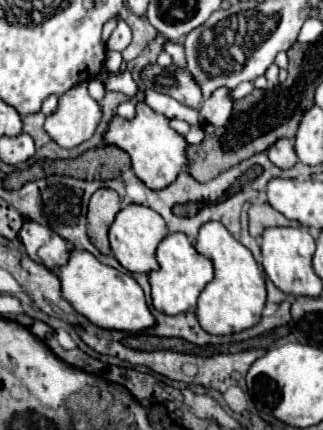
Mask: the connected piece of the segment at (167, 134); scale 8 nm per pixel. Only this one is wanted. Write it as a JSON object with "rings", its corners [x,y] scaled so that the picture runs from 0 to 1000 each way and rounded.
{"rings":[[[433,235],[421,244],[421,272],[409,281],[390,281],[378,272],[353,272],[328,314],[322,314],[322,333],[328,337],[359,337],[372,347],[384,347],[402,370],[409,370],[409,388],[415,402],[433,421],[446,421],[464,440],[508,440],[520,435],[557,402],[557,393],[576,384],[576,323],[545,309],[526,295],[526,277],[471,258],[446,235]]]}

